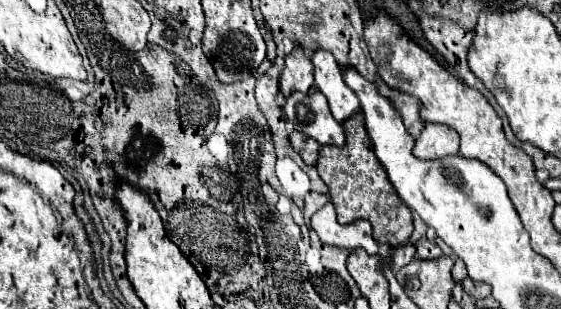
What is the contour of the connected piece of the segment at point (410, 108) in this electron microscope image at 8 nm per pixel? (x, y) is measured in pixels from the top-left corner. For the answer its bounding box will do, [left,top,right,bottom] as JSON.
[376,79,426,137]

